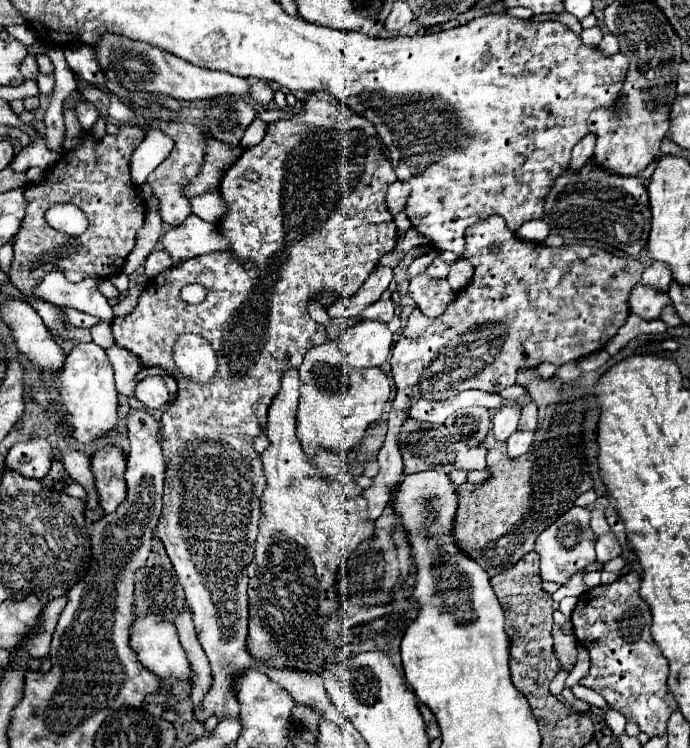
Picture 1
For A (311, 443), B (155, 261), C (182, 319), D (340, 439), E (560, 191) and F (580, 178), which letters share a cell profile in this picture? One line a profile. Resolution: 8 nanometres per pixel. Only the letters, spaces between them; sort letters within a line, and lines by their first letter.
A D
B
C
E F

